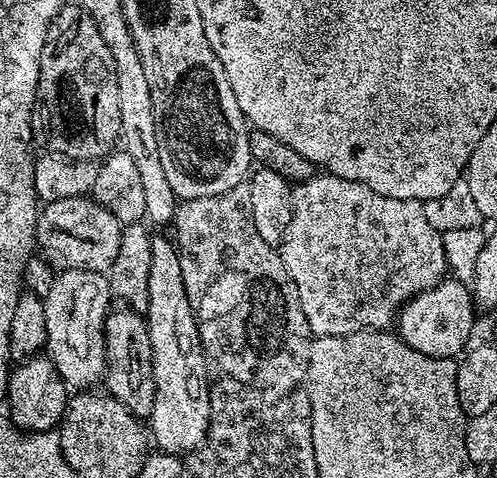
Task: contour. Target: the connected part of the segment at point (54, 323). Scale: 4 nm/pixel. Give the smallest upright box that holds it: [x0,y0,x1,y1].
[45,271,112,389]

